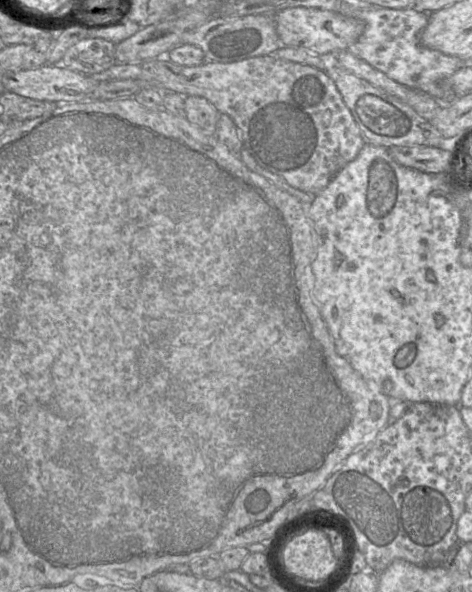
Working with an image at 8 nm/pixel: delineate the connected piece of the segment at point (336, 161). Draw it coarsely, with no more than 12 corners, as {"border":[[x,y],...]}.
{"border":[[274,55],[115,63],[231,117],[262,168],[311,195],[366,143],[324,71]]}

